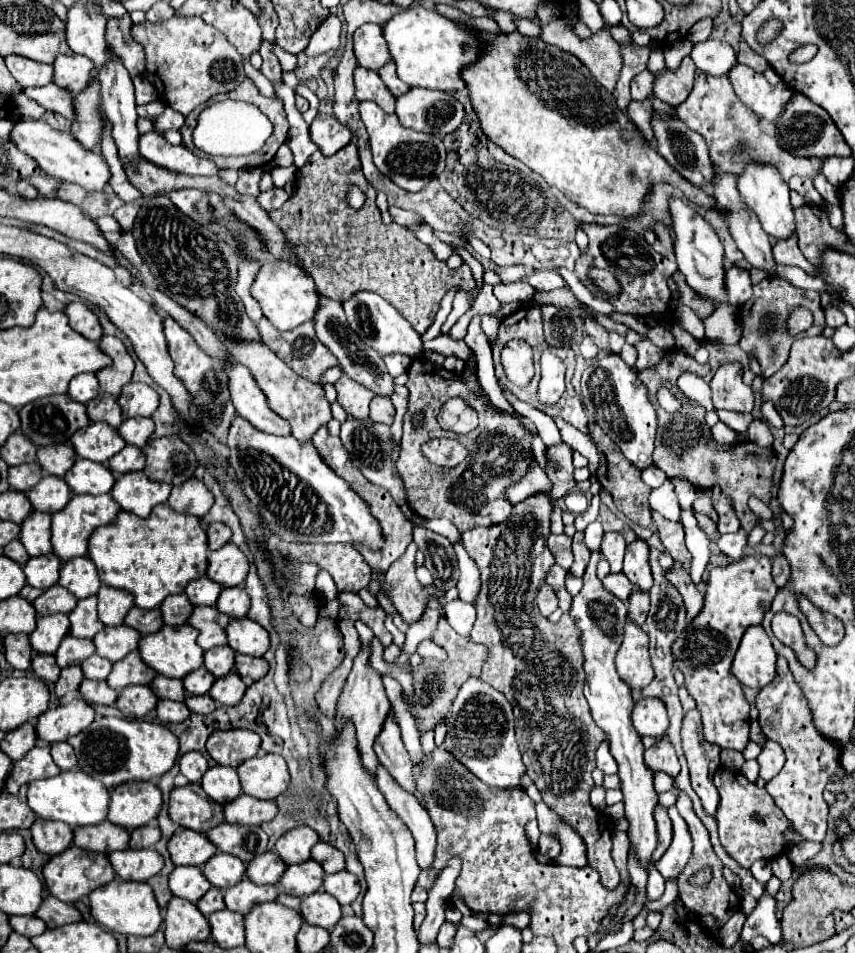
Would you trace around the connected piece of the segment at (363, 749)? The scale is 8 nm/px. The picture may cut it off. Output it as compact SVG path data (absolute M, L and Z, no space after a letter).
M362 622L356 624L356 630L358 630L360 640L362 640L362 652L356 656L352 672L350 672L350 676L346 680L346 686L344 686L342 694L340 694L338 712L340 712L340 716L348 716L348 720L354 722L362 764L368 768L370 774L374 774L378 760L376 760L376 754L372 752L372 740L378 736L378 732L382 728L382 722L384 722L384 716L390 712L390 700L388 700L388 696L384 692L382 676L370 666L370 652L368 650L370 650L370 642L374 638L374 632L366 624L362 624Z

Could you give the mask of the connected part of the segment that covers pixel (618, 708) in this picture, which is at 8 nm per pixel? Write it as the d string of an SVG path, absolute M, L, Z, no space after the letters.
M592 552L588 570L584 572L584 588L580 594L572 600L570 616L576 622L576 626L582 630L582 650L584 650L584 670L586 670L586 690L584 696L590 704L592 716L596 724L606 732L610 752L618 764L618 776L622 780L620 790L624 794L626 804L626 818L630 822L630 842L636 848L636 854L640 862L646 866L648 858L652 856L656 848L656 822L654 822L654 806L658 802L656 790L652 786L652 772L648 772L644 762L645 748L641 737L632 726L630 714L634 708L630 686L618 676L614 668L614 654L622 644L624 636L624 624L626 624L626 604L616 598L612 592L608 592L602 586L602 580L596 576L596 564L600 560L598 552Z

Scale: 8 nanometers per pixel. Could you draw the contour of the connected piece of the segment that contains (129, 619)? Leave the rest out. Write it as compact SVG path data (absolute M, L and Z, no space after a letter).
M136 606L128 612L124 624L136 628L142 636L152 634L152 632L156 632L156 630L160 630L164 626L162 612L158 608L156 610L142 610L142 608L136 608Z

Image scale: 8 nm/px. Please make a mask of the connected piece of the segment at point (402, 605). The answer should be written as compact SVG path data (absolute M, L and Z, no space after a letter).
M412 542L404 556L396 560L386 572L386 590L406 624L414 624L422 618L430 598L444 598L442 588L422 586L414 576L414 556L416 544Z

